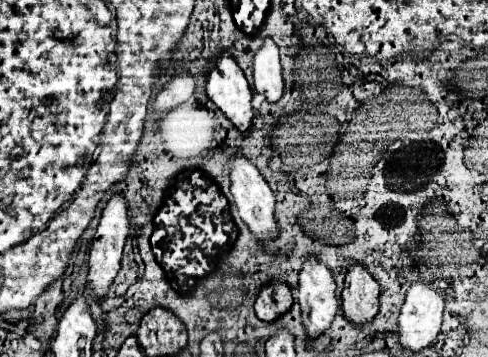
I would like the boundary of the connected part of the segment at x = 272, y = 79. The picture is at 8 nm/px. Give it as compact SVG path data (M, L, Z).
M271 38L265 40L265 44L255 54L253 62L253 78L255 78L255 90L261 92L267 102L279 102L285 94L285 82L281 74L281 62L279 62L279 48Z

